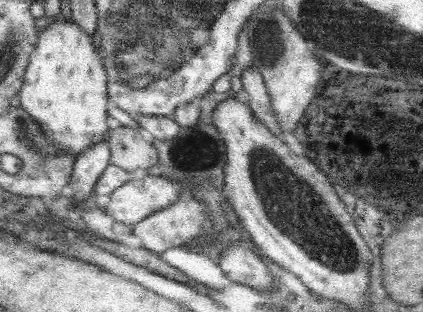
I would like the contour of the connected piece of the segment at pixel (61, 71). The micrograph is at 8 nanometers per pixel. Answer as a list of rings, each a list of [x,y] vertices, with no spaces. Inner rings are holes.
[[[59,17],[49,29],[41,33],[39,47],[31,55],[27,67],[25,85],[19,91],[21,109],[31,115],[45,131],[45,135],[57,145],[59,151],[77,157],[73,183],[69,195],[75,201],[85,201],[97,189],[99,179],[111,165],[109,137],[109,71],[103,55],[95,51],[93,39],[73,17]]]

